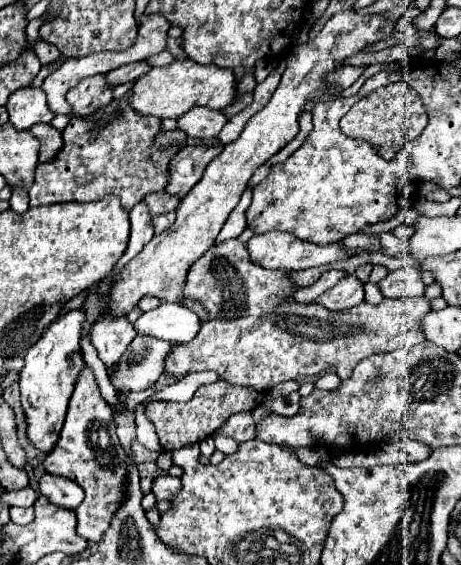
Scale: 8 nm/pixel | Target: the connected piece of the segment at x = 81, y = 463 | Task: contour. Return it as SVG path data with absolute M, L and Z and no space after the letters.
M85 366L79 374L79 380L75 384L75 392L69 400L69 410L67 410L67 418L61 430L61 436L53 448L53 452L47 454L43 466L49 474L55 476L63 476L69 480L75 480L85 492L85 500L81 502L81 506L75 510L77 516L77 533L88 542L99 543L103 540L103 534L107 532L109 524L111 524L111 516L113 512L117 512L117 508L125 502L127 498L127 460L129 456L125 454L125 450L121 448L121 442L117 440L115 434L115 422L111 416L111 408L109 404L101 398L99 388L95 384L93 372L89 366Z

